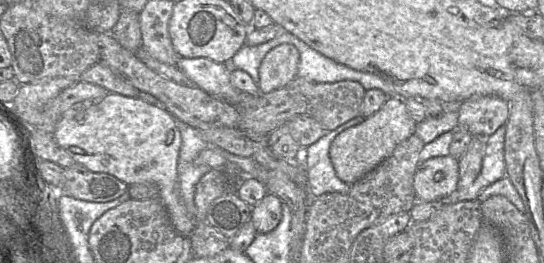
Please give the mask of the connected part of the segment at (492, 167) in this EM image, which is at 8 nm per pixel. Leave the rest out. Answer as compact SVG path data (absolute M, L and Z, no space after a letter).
M506 124L502 125L493 135L484 139L485 150L481 170L472 185L466 189L455 190L448 197L437 201L444 201L444 205L476 201L486 187L507 175L504 158L505 132Z

